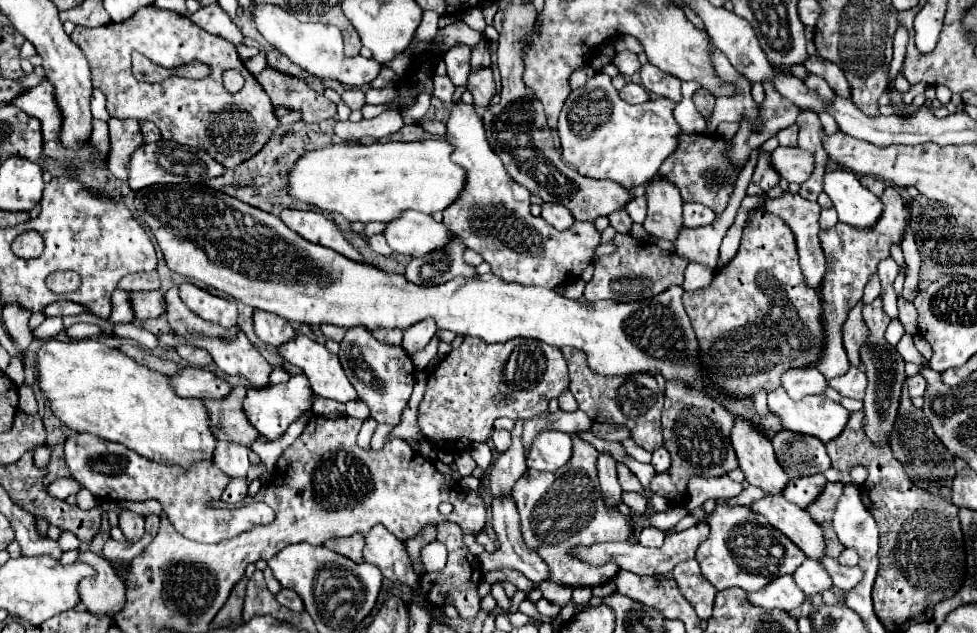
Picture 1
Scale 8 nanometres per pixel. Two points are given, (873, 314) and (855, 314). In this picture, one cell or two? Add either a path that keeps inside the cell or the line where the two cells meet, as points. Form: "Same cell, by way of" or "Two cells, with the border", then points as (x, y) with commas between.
Two cells, with the border (861, 367), (859, 352), (861, 346), (868, 338), (868, 328), (865, 326), (865, 321), (862, 317), (864, 305)

